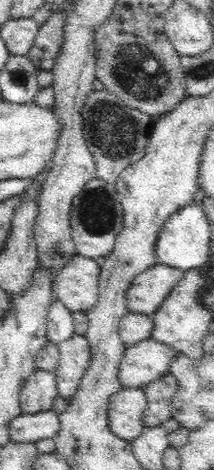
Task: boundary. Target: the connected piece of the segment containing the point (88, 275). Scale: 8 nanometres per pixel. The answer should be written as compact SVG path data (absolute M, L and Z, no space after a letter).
M75 253L71 261L63 266L61 271L54 276L52 283L52 293L55 299L61 303L72 313L75 311L86 312L97 303L99 290L98 290L98 277L100 274L100 267L97 260L83 257Z

